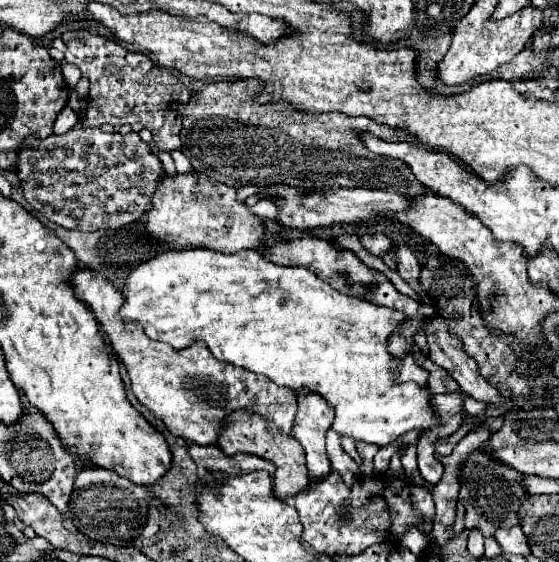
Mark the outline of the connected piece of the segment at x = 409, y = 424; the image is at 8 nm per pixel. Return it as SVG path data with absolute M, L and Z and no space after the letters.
M209 248L161 252L137 264L127 274L123 298L125 304L119 314L125 320L139 322L153 340L167 342L175 350L183 350L201 340L221 362L231 362L249 372L263 374L277 386L287 386L295 392L309 388L321 394L335 408L333 428L339 426L343 436L385 446L409 430L423 430L437 424L429 402L429 390L415 382L397 384L391 374L395 362L385 342L397 322L403 320L403 314L385 306L375 306L363 298L345 296L307 268L275 266L257 250L239 250L235 254Z

